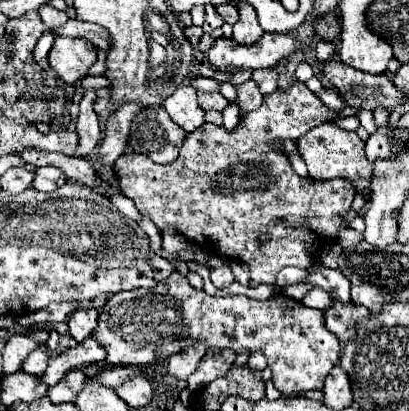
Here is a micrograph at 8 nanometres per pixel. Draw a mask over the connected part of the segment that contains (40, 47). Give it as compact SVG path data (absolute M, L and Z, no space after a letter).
M44 33L40 37L40 41L36 43L34 47L34 61L42 67L42 69L48 69L48 51L50 51L50 43L54 43L54 35L52 33Z

